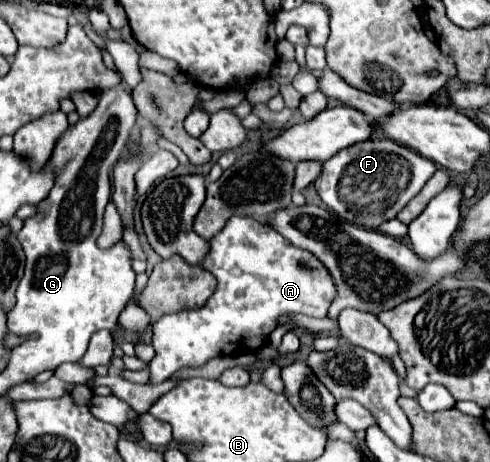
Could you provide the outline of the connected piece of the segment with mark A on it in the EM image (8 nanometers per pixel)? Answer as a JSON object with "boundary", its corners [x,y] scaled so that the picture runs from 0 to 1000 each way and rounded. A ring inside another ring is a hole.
{"boundary":[[[473,470],[461,478],[457,496],[429,517],[429,548],[416,561],[412,578],[441,595],[445,621],[441,634],[424,647],[424,656],[396,673],[367,673],[359,682],[335,682],[314,699],[314,755],[318,768],[306,781],[306,825],[331,829],[351,816],[367,794],[408,794],[433,773],[449,768],[494,768],[518,764],[531,742],[547,734],[555,712],[563,708],[563,690],[571,677],[616,677],[629,686],[665,686],[669,665],[686,643],[686,617],[678,595],[661,578],[653,561],[645,561],[633,543],[612,539],[571,504],[555,500],[555,491],[527,483],[514,470]]]}

